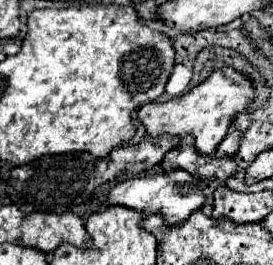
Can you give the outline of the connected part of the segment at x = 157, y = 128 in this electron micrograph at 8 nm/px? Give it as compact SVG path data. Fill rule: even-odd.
M223 67L223 69L215 69L209 75L209 79L201 81L197 87L193 87L185 95L165 103L147 103L139 109L137 115L151 137L157 137L163 133L179 135L179 137L193 135L197 151L201 155L211 155L215 153L215 147L225 139L233 119L239 113L247 111L253 101L255 101L253 81L245 73L233 67Z

